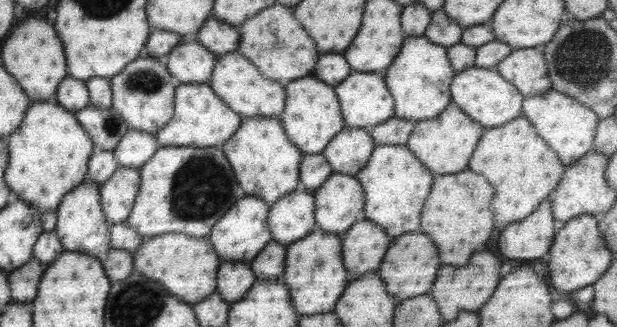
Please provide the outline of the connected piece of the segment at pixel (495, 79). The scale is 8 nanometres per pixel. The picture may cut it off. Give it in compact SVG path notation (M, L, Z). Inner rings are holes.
M474 66L457 71L451 80L450 92L451 103L486 129L502 126L522 114L522 93L500 75L496 68L487 69Z

